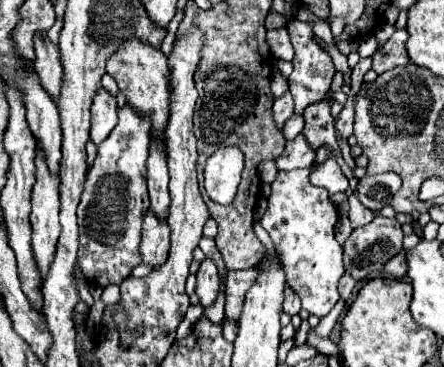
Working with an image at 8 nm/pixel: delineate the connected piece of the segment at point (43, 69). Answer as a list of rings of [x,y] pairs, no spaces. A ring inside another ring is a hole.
[[[37,34],[35,36],[35,72],[39,76],[41,86],[45,92],[57,102],[61,96],[61,82],[63,82],[63,66],[61,66],[61,54],[55,44],[49,42],[47,36]]]

